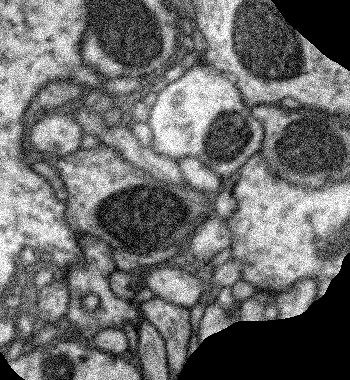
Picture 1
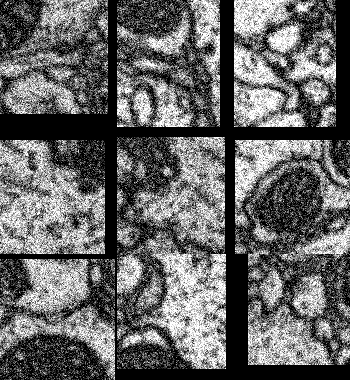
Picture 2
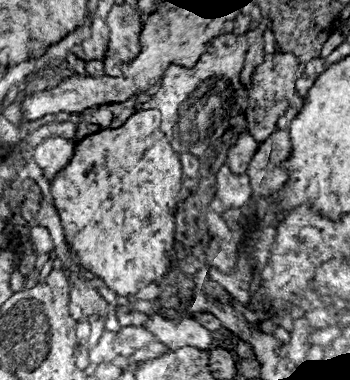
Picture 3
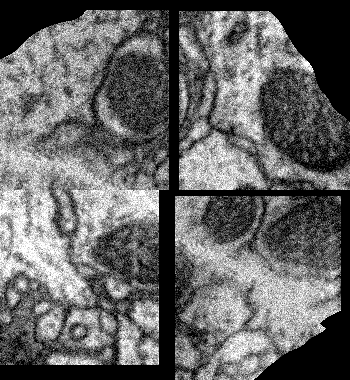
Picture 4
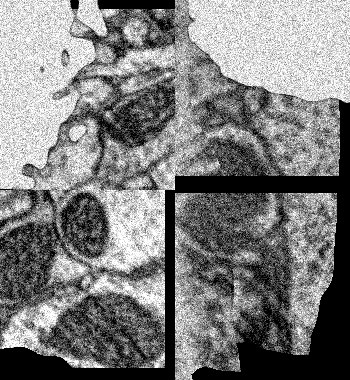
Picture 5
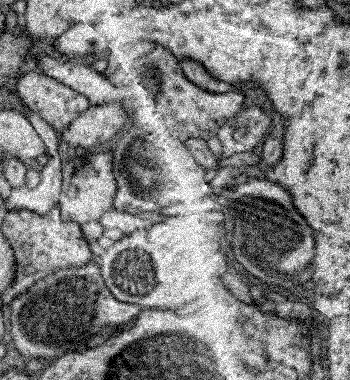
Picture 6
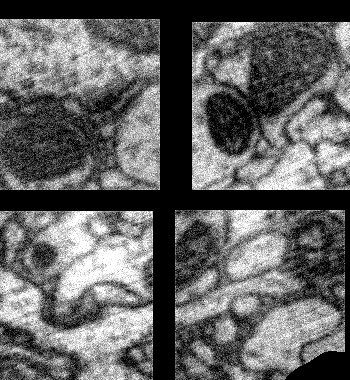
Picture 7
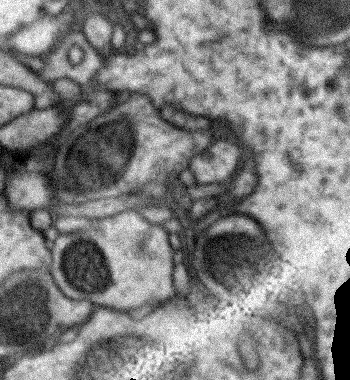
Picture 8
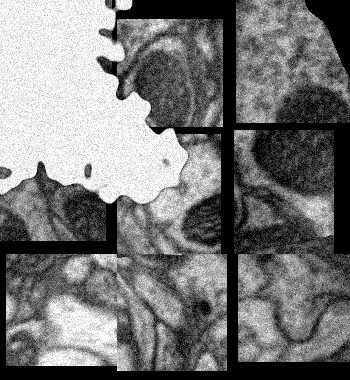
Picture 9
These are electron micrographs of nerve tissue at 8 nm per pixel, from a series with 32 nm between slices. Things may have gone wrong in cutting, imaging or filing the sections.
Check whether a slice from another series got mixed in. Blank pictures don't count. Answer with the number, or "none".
3

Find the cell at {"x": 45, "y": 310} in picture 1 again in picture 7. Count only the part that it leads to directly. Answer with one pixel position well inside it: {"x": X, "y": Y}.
{"x": 225, "y": 332}

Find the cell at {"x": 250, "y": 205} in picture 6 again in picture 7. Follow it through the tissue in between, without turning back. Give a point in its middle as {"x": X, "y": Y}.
{"x": 39, "y": 155}

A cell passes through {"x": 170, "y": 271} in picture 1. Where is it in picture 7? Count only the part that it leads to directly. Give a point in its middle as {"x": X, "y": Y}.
{"x": 257, "y": 254}

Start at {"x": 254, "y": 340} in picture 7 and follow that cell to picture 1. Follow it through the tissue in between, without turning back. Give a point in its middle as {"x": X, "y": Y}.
{"x": 114, "y": 340}

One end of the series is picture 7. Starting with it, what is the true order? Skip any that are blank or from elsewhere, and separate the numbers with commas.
7, 5, 9, 6, 4, 8, 2, 1

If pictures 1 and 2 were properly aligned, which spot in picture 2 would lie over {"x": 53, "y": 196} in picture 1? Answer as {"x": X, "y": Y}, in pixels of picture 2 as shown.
{"x": 193, "y": 244}

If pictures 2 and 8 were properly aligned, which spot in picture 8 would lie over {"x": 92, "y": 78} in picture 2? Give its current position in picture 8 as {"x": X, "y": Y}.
{"x": 184, "y": 221}

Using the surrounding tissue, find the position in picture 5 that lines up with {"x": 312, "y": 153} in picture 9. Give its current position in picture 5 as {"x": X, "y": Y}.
{"x": 99, "y": 337}

